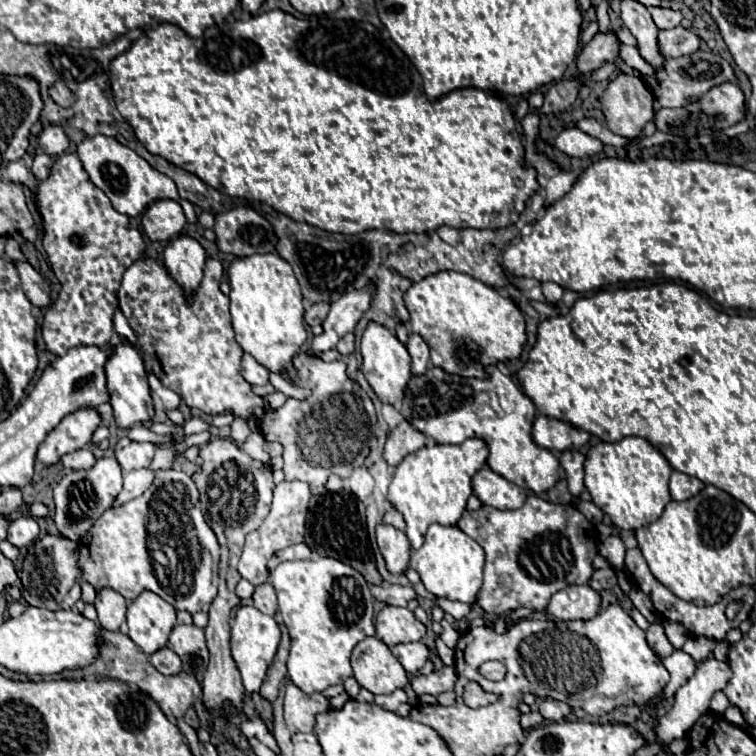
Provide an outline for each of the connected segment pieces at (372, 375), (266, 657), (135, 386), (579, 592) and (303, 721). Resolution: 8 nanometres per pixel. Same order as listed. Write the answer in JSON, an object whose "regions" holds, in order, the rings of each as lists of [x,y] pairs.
{"regions":[[[[371,321],[367,329],[361,335],[361,355],[363,355],[363,365],[361,371],[377,397],[383,403],[395,405],[403,397],[403,389],[407,387],[407,381],[411,379],[411,357],[405,349],[405,345],[383,325]]],[[[239,607],[237,609],[233,623],[231,623],[231,641],[229,643],[231,643],[231,657],[241,673],[243,687],[249,695],[259,691],[263,677],[267,673],[267,667],[273,661],[275,649],[279,645],[279,637],[281,637],[281,631],[279,631],[279,625],[273,617],[261,613],[255,607]]],[[[121,341],[113,345],[113,351],[105,363],[105,373],[107,373],[107,391],[109,391],[109,401],[115,411],[115,421],[121,429],[129,429],[133,423],[147,423],[153,419],[153,401],[149,393],[149,383],[147,383],[147,371],[141,359],[139,349],[135,349],[131,343]]],[[[569,585],[555,593],[547,605],[547,613],[561,621],[591,619],[597,615],[601,597],[589,585]]],[[[293,683],[285,687],[285,701],[283,701],[283,717],[287,727],[293,727],[299,733],[311,733],[315,725],[315,713],[329,709],[329,701],[321,693],[305,695]]]]}

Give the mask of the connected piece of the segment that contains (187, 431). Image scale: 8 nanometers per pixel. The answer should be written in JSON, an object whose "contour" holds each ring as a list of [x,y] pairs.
{"contour":[[[191,417],[184,424],[184,435],[189,436],[209,429],[209,425],[200,418]]]}

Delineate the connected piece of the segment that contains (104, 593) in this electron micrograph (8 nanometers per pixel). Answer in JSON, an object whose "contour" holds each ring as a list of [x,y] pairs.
{"contour":[[[99,589],[95,599],[95,609],[99,615],[99,623],[107,631],[117,631],[119,625],[125,621],[127,603],[125,597],[113,589]]]}

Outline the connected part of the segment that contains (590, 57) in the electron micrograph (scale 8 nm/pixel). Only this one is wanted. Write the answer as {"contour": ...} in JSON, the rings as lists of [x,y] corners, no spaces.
{"contour":[[[611,29],[607,33],[599,31],[579,55],[579,61],[577,61],[579,75],[591,73],[593,69],[599,69],[603,63],[613,63],[617,55],[619,55],[619,39],[615,31]]]}

